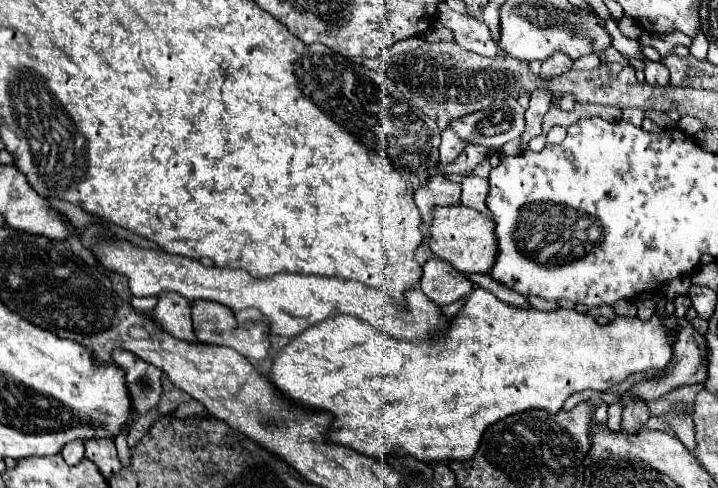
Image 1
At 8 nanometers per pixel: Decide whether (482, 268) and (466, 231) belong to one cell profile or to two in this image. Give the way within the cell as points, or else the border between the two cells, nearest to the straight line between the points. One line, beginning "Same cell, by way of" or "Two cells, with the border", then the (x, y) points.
Same cell, by way of (480, 237)

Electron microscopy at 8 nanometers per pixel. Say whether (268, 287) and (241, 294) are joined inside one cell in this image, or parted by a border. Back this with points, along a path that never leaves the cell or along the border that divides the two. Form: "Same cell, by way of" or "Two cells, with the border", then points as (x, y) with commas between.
Same cell, by way of (254, 288)

